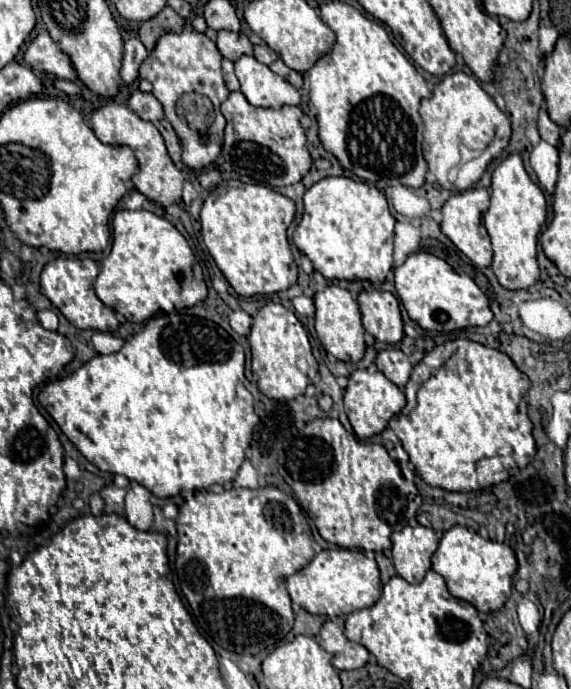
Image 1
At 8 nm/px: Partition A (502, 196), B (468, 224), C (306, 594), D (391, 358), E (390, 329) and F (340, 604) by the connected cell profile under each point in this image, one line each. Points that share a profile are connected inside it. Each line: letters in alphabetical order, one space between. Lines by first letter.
A
B
C F
D
E

